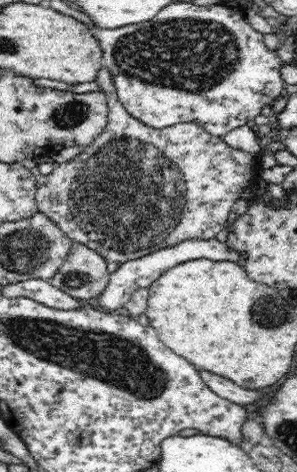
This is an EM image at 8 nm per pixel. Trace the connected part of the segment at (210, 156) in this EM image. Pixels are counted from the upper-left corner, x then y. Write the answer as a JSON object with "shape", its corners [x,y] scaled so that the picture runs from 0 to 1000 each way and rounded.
{"shape":[[[343,142],[330,155],[330,165],[320,169],[340,193],[360,203],[364,222],[364,263],[313,299],[310,305],[286,309],[269,322],[205,347],[189,347],[175,364],[155,371],[155,390],[128,396],[121,407],[121,430],[131,439],[131,449],[145,451],[172,470],[182,470],[246,513],[283,517],[290,523],[327,534],[357,557],[387,555],[414,559],[414,555],[478,547],[492,538],[532,534],[539,528],[576,525],[623,513],[626,508],[710,508],[727,506],[734,496],[758,487],[758,481],[774,470],[774,453],[785,453],[781,443],[801,424],[815,422],[815,411],[862,394],[869,381],[879,379],[882,350],[875,350],[875,333],[869,324],[828,322],[808,314],[768,307],[751,290],[710,286],[680,269],[680,261],[667,256],[616,258],[566,267],[559,271],[525,273],[505,265],[458,254],[411,225],[401,214],[377,163],[357,142]]]}

